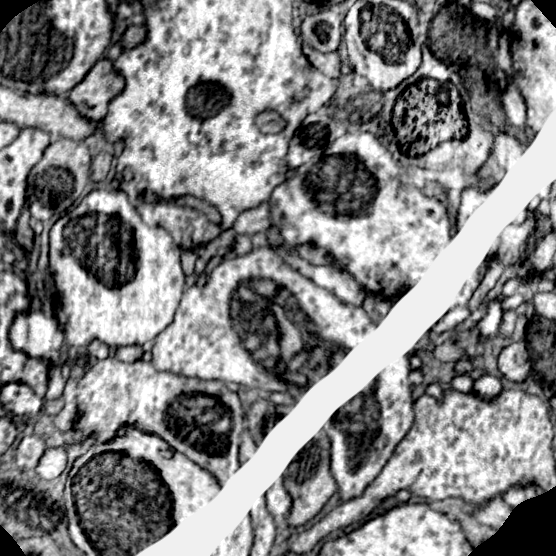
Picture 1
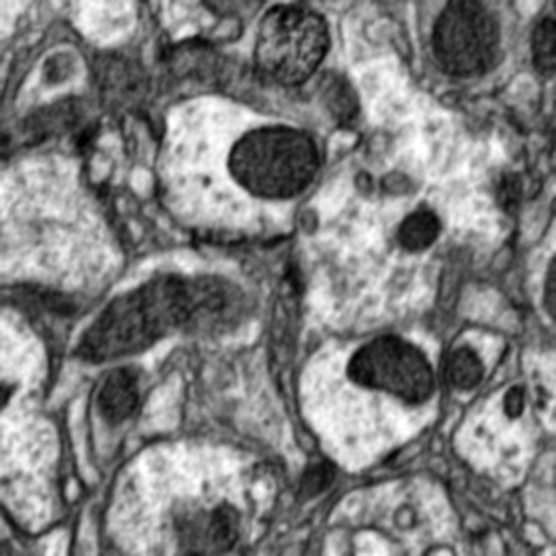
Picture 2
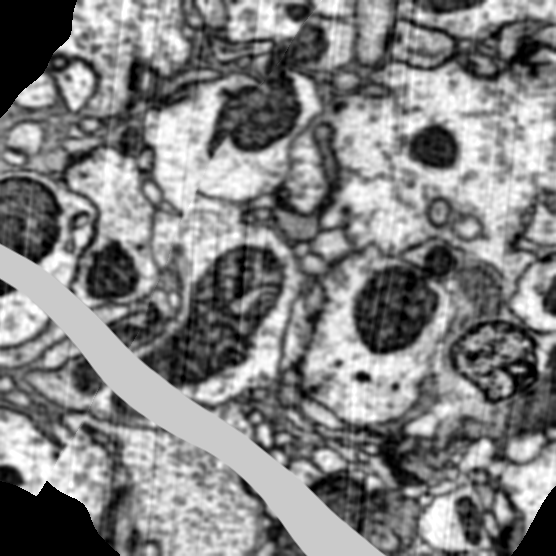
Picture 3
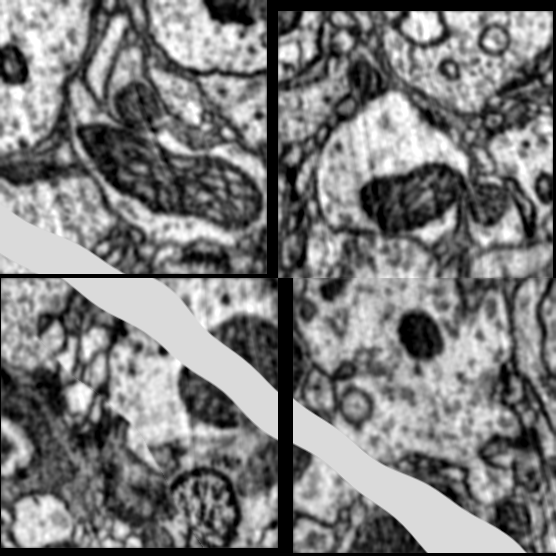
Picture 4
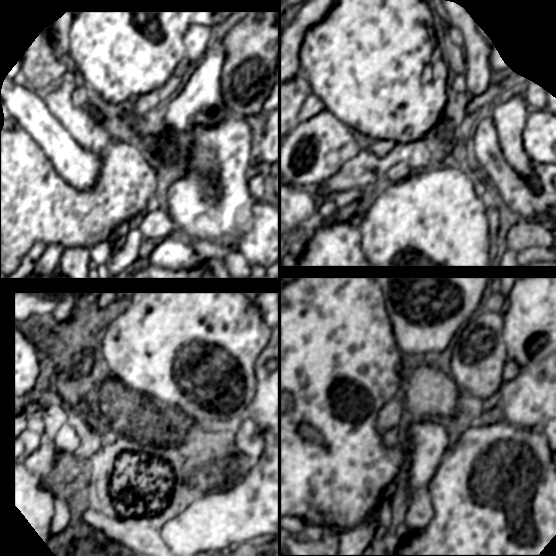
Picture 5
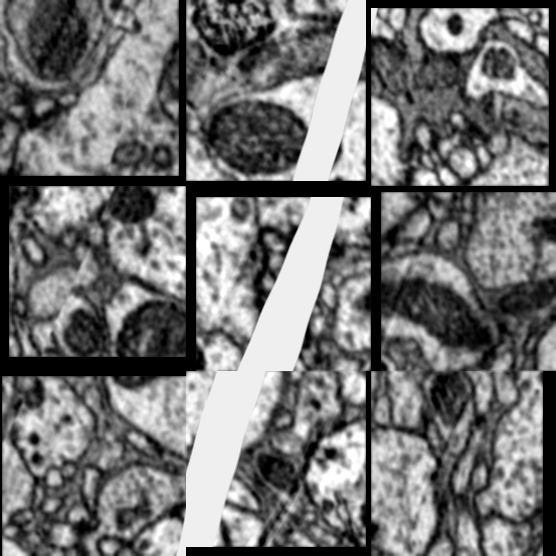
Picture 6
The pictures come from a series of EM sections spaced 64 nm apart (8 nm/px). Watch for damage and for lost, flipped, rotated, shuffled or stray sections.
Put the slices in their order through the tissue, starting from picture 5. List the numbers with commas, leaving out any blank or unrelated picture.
5, 6, 2, 4, 3, 1

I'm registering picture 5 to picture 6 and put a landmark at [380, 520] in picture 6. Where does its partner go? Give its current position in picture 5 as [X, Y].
[390, 32]

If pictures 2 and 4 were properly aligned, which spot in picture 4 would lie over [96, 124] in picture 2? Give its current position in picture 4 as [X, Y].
[60, 411]

